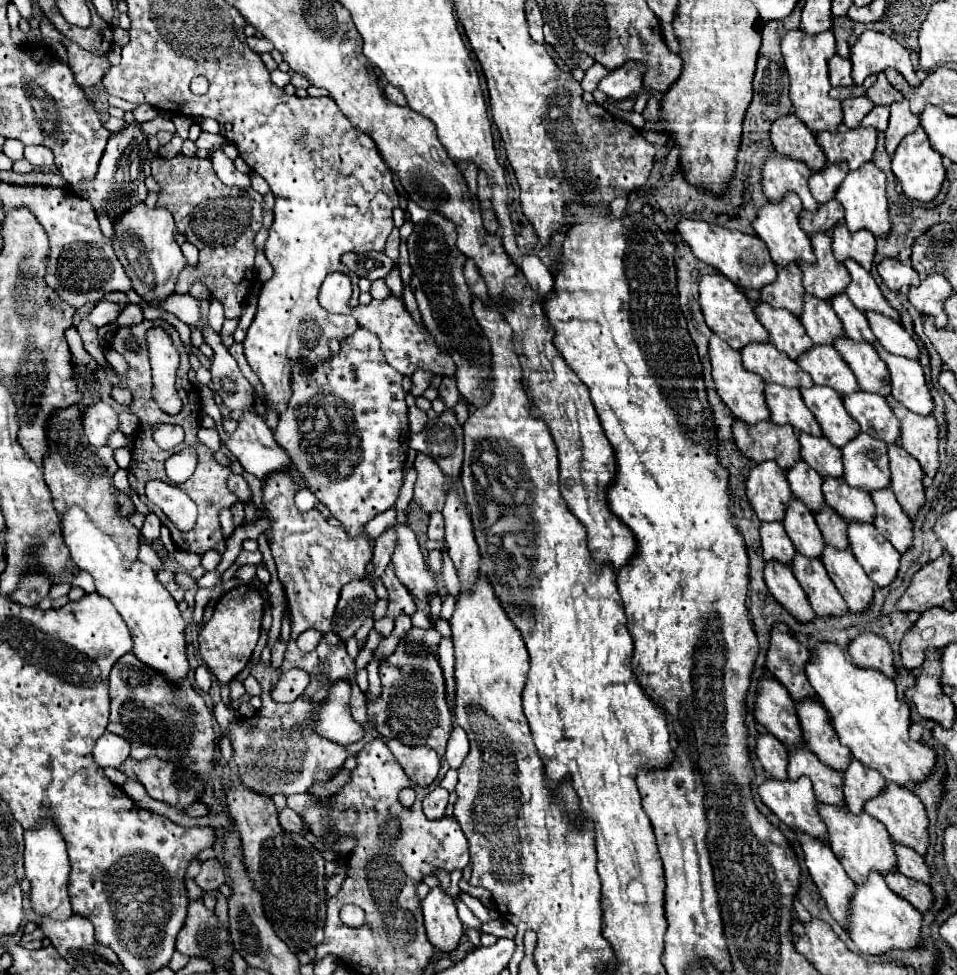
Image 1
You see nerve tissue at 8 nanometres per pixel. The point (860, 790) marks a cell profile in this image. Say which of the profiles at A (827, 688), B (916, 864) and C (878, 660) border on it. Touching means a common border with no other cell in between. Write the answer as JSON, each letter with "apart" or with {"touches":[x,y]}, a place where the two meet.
{"A":{"touches":[871,769]},"B":"apart","C":"apart"}

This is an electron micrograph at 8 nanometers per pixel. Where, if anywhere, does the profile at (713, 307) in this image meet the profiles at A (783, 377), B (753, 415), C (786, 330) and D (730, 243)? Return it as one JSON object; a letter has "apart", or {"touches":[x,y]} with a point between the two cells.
{"A":{"touches":[754,342]},"B":{"touches":[726,342]},"C":{"touches":[761,324]},"D":{"touches":[728,279]}}

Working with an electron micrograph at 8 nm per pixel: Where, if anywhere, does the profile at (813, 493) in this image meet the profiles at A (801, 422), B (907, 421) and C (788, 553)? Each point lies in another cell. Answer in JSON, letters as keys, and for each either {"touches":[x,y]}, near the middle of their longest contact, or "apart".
{"A":"apart","B":"apart","C":"apart"}

